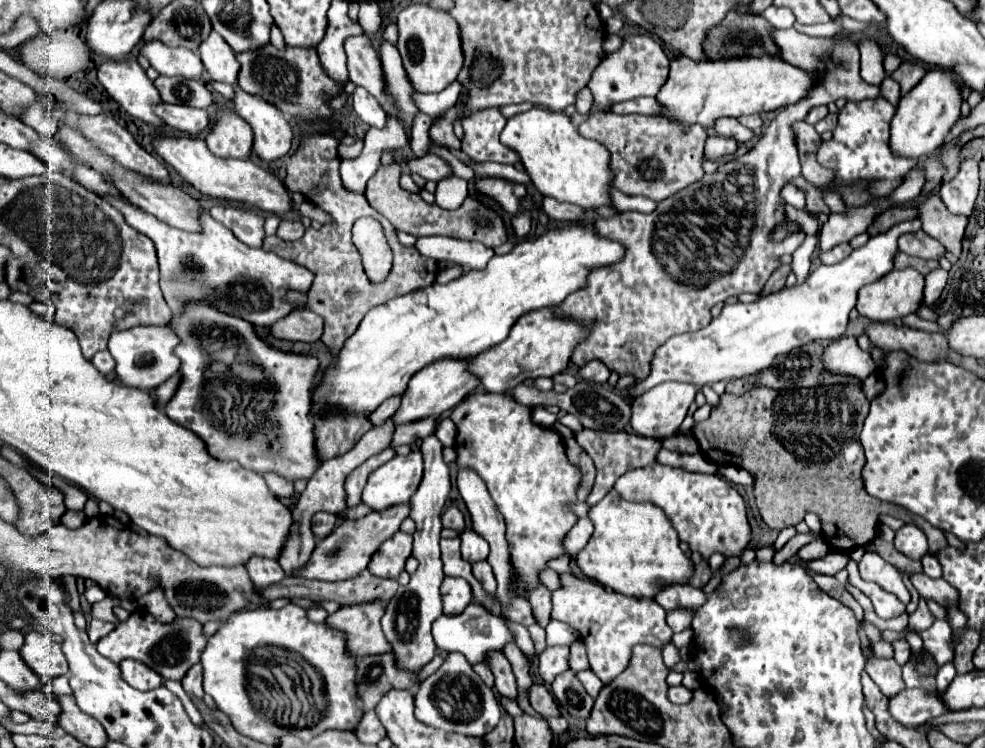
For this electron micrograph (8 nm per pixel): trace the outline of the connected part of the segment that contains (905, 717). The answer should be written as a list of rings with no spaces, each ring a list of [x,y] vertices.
[[[921,688],[899,692],[897,696],[893,696],[889,700],[887,710],[893,720],[901,722],[907,728],[917,728],[917,726],[925,724],[929,718],[935,718],[935,716],[947,712],[947,708],[937,698],[937,692],[927,694]]]

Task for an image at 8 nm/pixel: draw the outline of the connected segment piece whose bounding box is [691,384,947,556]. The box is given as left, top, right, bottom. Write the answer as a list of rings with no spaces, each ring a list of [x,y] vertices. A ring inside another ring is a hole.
[[[831,384],[831,386],[817,386],[817,388],[799,388],[799,390],[773,390],[773,388],[751,388],[743,396],[735,394],[721,394],[719,404],[713,406],[711,416],[703,422],[697,422],[693,426],[693,436],[699,444],[699,450],[707,460],[715,464],[731,464],[745,468],[749,472],[755,472],[755,502],[761,512],[761,518],[769,528],[781,530],[787,526],[795,526],[803,520],[805,512],[815,512],[823,524],[831,524],[827,528],[827,536],[831,540],[839,540],[839,544],[831,544],[833,550],[853,550],[857,546],[869,544],[875,534],[879,514],[891,514],[895,518],[901,518],[903,522],[917,524],[929,542],[929,554],[935,556],[937,550],[943,546],[947,548],[945,532],[939,528],[923,522],[921,518],[909,514],[907,510],[871,498],[861,480],[861,468],[865,464],[863,446],[859,442],[859,432],[863,426],[863,420],[869,410],[869,400],[863,392],[861,384]]]

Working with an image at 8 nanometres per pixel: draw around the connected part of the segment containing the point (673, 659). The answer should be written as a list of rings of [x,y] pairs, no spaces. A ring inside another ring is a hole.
[[[667,642],[661,650],[663,650],[663,660],[665,660],[665,666],[667,666],[667,668],[675,666],[675,664],[681,660],[681,658],[679,658],[679,648],[675,648],[673,642]]]

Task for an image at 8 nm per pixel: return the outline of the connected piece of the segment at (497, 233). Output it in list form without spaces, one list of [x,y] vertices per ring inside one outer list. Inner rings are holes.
[[[397,164],[389,168],[381,166],[379,172],[367,182],[367,188],[365,188],[367,202],[379,214],[383,214],[393,224],[395,230],[403,230],[413,236],[449,236],[459,240],[477,240],[489,248],[495,248],[507,242],[507,228],[503,222],[503,216],[499,216],[491,206],[481,202],[475,194],[469,194],[459,208],[445,210],[437,204],[427,204],[419,194],[403,190],[399,186],[399,174],[401,174],[401,168]]]

